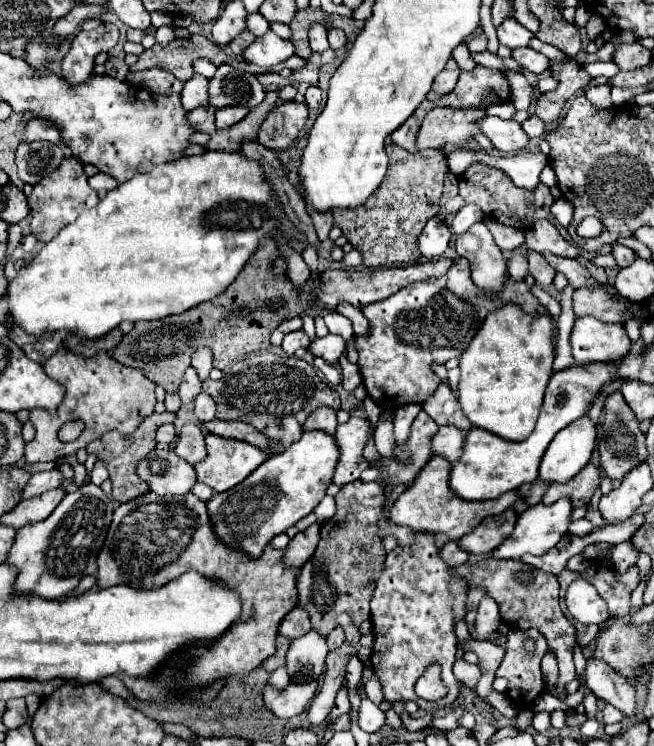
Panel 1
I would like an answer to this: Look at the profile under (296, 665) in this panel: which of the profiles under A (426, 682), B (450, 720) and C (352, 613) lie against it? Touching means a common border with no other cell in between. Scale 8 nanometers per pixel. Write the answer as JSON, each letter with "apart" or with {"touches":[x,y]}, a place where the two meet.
{"A":"apart","B":"apart","C":{"touches":[319,632]}}

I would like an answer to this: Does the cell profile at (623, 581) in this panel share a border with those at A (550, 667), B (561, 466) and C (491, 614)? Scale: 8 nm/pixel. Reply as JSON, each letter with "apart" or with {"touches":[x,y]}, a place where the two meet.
{"A":"apart","B":"apart","C":"apart"}

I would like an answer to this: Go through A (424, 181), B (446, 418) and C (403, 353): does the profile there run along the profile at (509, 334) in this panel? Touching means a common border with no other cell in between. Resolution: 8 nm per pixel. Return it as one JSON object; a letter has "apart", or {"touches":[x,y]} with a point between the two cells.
{"A":"apart","B":{"touches":[463,410]},"C":{"touches":[494,310]}}

